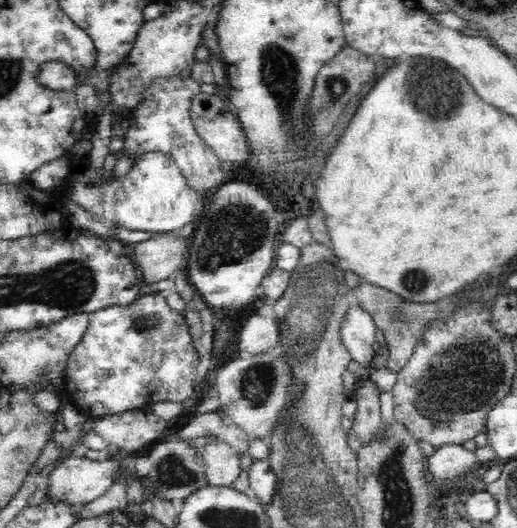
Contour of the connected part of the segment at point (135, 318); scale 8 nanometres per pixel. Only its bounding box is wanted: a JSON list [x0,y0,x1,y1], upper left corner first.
[64,292,198,416]

